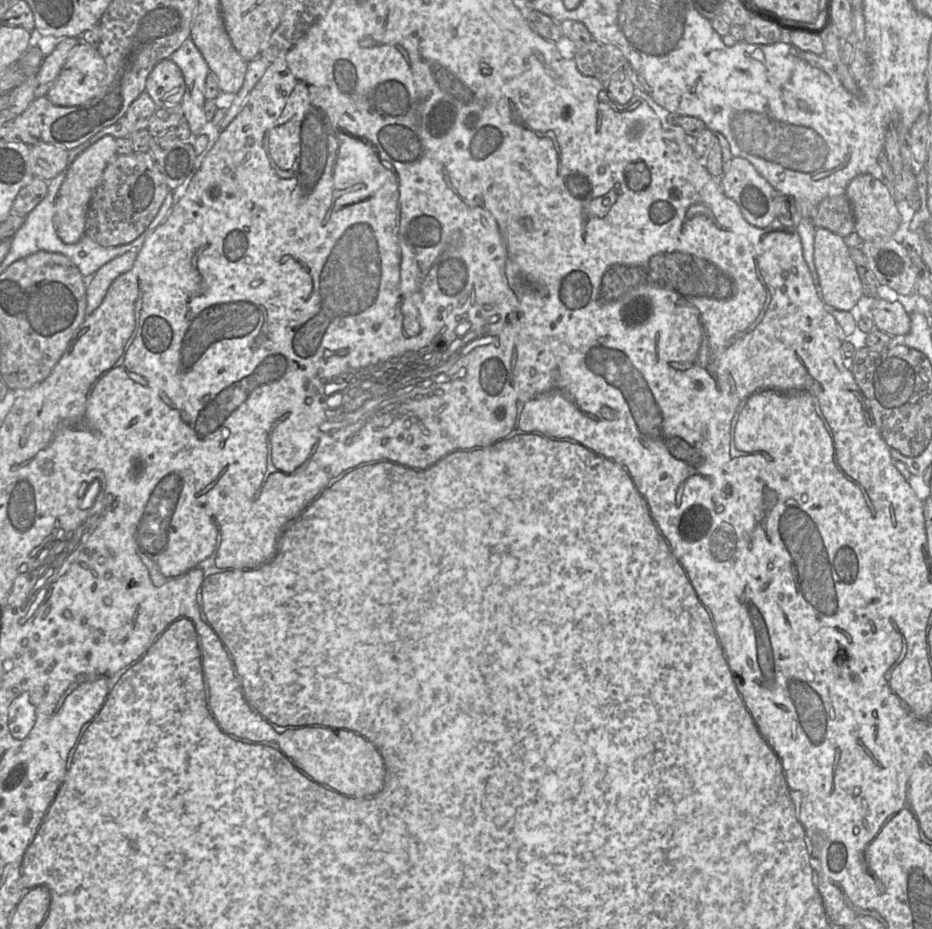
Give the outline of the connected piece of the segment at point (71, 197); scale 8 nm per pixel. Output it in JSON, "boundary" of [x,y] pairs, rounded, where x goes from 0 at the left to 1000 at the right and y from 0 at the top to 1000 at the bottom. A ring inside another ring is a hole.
{"boundary":[[[118,145],[109,147],[87,164],[73,180],[59,216],[59,247],[67,260],[80,263],[91,253],[95,219],[115,177],[124,167],[123,154],[123,149]]]}

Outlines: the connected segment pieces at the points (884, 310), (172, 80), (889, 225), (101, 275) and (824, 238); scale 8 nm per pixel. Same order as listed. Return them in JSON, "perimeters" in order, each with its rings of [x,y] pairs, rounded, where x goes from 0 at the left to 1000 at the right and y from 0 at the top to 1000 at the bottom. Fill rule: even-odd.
{"perimeters":[[[[939,320],[935,329],[936,343],[940,354],[957,363],[971,362],[977,355],[977,342],[964,324]]],[[[181,62],[171,66],[158,83],[155,99],[170,116],[193,112],[198,99],[194,74]]],[[[935,186],[923,187],[913,194],[907,209],[915,224],[917,250],[927,259],[962,255],[965,253],[968,233],[961,222],[961,216],[947,194]]],[[[145,270],[135,271],[117,281],[92,300],[92,340],[102,335],[109,326],[118,308],[130,296],[134,295],[144,285],[147,277]]],[[[876,245],[873,253],[873,284],[885,324],[901,335],[912,335],[927,319],[918,285],[906,257],[885,245]]]]}

